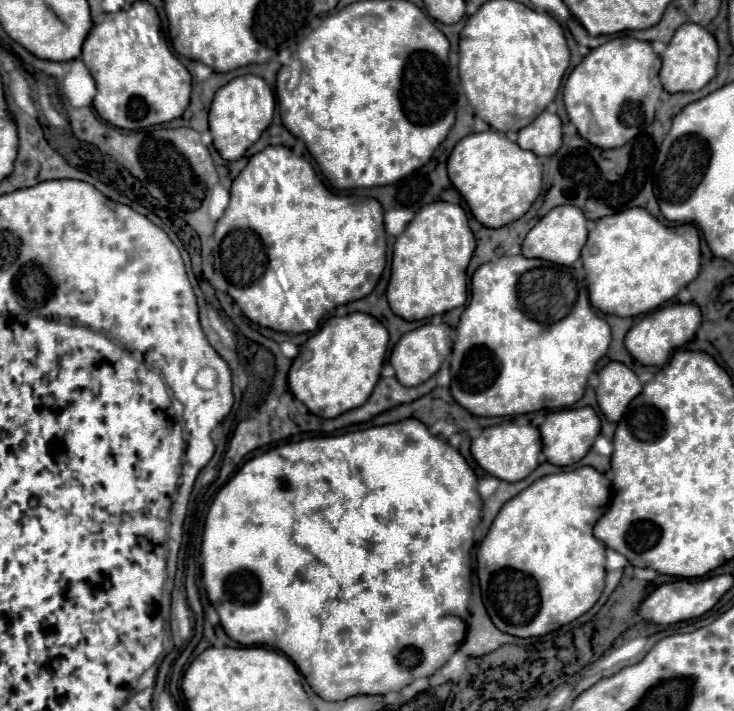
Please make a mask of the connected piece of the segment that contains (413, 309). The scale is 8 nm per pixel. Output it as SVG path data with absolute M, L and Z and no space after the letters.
M442 200L426 204L394 242L392 274L386 290L392 312L414 322L464 306L468 298L466 268L474 248L474 234L468 226L466 212L458 204Z

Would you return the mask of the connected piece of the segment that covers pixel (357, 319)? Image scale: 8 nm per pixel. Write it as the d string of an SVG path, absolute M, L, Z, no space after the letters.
M364 312L342 318L330 316L322 328L300 346L300 354L288 370L288 388L312 414L336 418L368 400L380 378L386 346L388 330L374 316Z

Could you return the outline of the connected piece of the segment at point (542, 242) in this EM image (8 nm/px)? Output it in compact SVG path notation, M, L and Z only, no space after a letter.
M556 206L550 210L524 238L522 254L526 258L542 258L554 264L572 266L580 258L580 250L586 242L586 216L578 206Z

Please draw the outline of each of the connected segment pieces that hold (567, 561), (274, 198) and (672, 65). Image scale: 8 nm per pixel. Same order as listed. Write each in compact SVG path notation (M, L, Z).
M580 466L570 472L538 478L502 506L476 552L476 574L480 580L482 602L498 630L518 638L544 636L580 618L598 602L604 590L606 546L594 538L592 528L606 512L608 502L610 480L592 466Z
M268 146L262 152L254 154L246 168L238 174L238 178L232 182L230 188L230 204L224 212L224 216L218 220L216 224L216 238L220 238L220 256L222 256L222 272L226 276L228 282L228 294L234 298L234 302L242 308L244 316L250 318L252 322L264 326L264 328L272 328L278 332L292 332L292 334L300 334L300 332L314 332L320 324L320 320L324 318L324 314L328 314L330 310L334 310L340 304L348 304L352 300L360 300L364 296L368 296L378 278L382 275L382 270L386 266L386 232L384 232L384 222L382 222L384 210L380 206L378 200L374 198L366 198L366 196L338 196L332 194L322 180L314 174L312 164L302 158L296 156L290 148L286 146Z
M682 24L670 44L666 46L666 52L662 54L662 70L660 80L666 92L698 92L704 88L714 76L716 76L716 64L718 64L718 44L714 36L700 24Z

